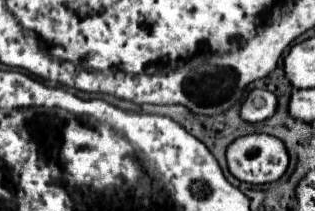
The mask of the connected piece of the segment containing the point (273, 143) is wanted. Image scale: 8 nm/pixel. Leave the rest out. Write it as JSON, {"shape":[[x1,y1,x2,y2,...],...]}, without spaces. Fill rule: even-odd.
{"shape":[[245,135,227,149,227,163,233,177,243,183,263,185,277,181,287,165,289,155,279,139,269,135]]}

